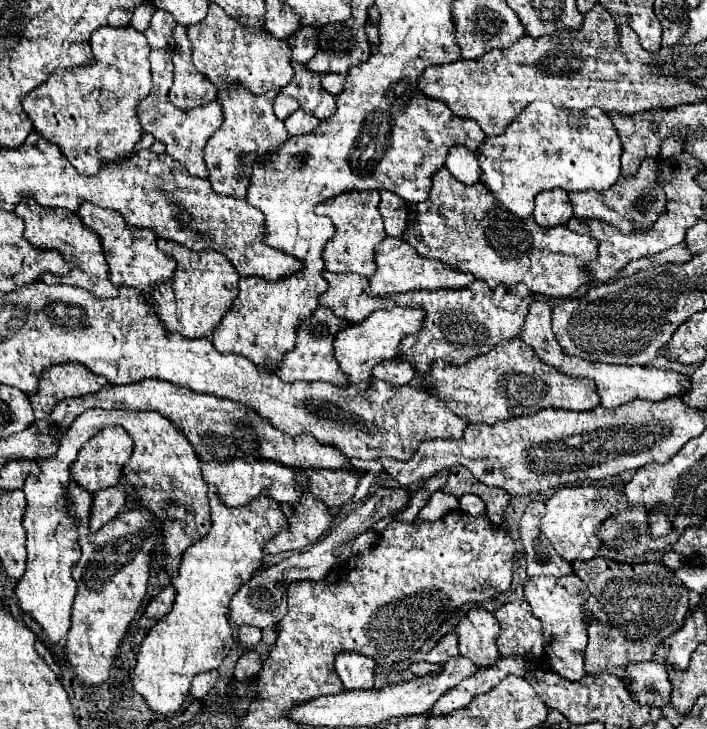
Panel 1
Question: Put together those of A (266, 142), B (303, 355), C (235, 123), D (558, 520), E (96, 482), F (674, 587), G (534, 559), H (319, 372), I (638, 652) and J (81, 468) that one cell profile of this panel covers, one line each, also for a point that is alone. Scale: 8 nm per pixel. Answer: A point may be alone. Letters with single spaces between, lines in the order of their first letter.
A C
B H
D
E J
F I
G

